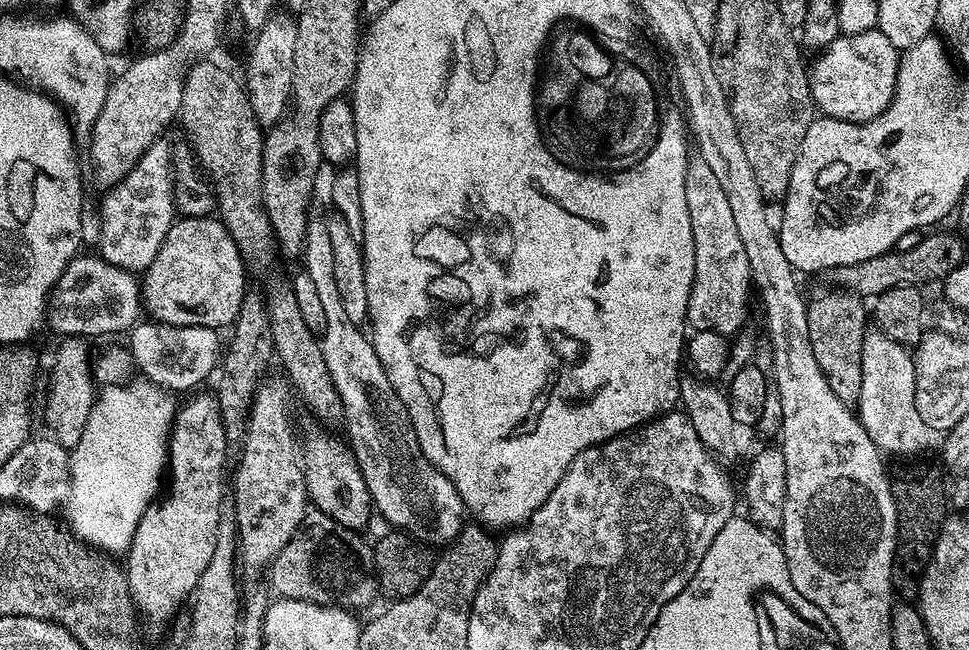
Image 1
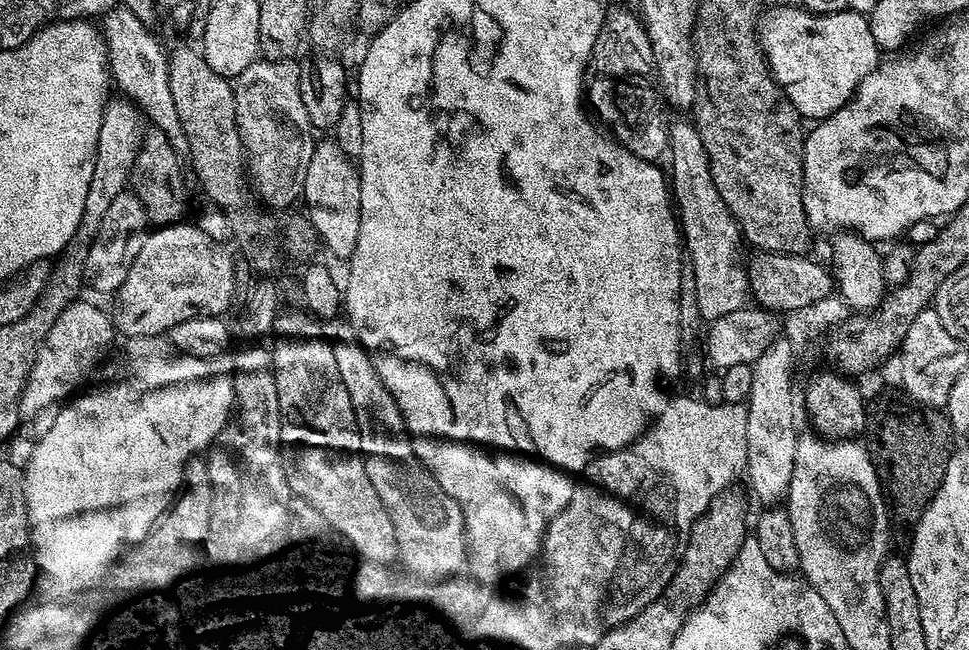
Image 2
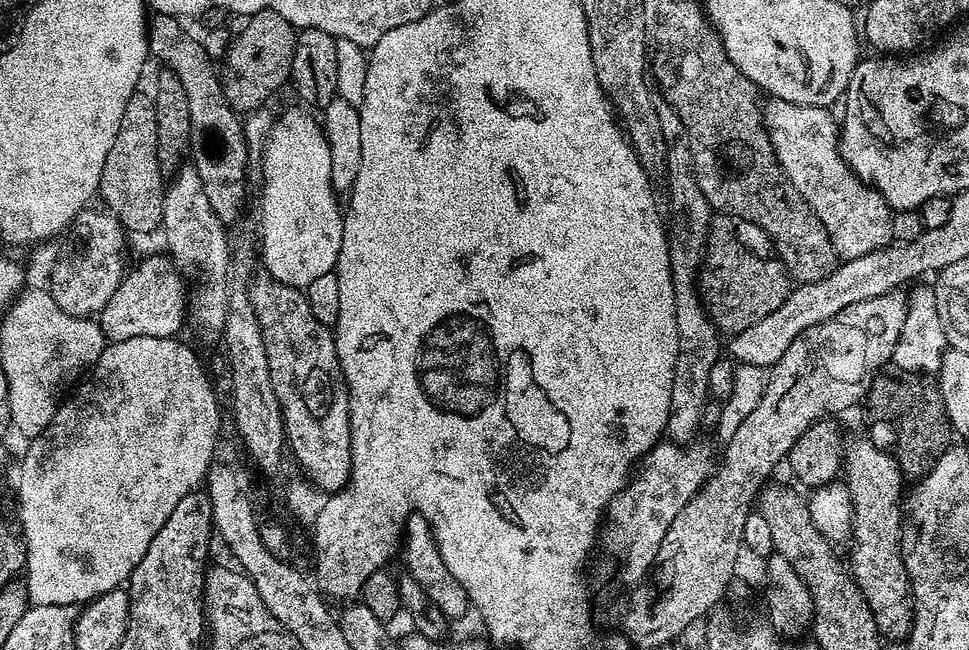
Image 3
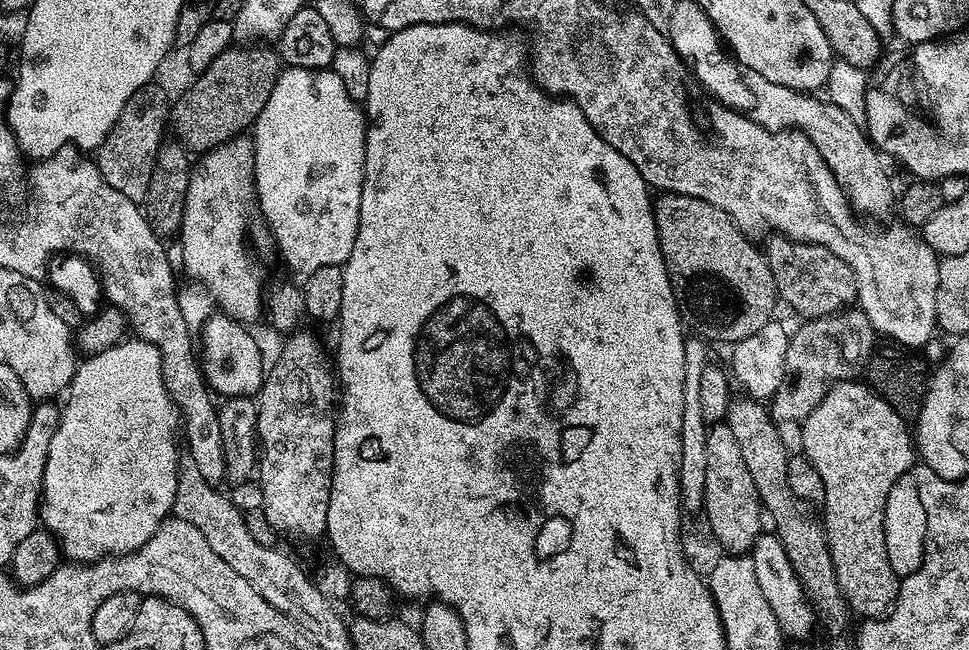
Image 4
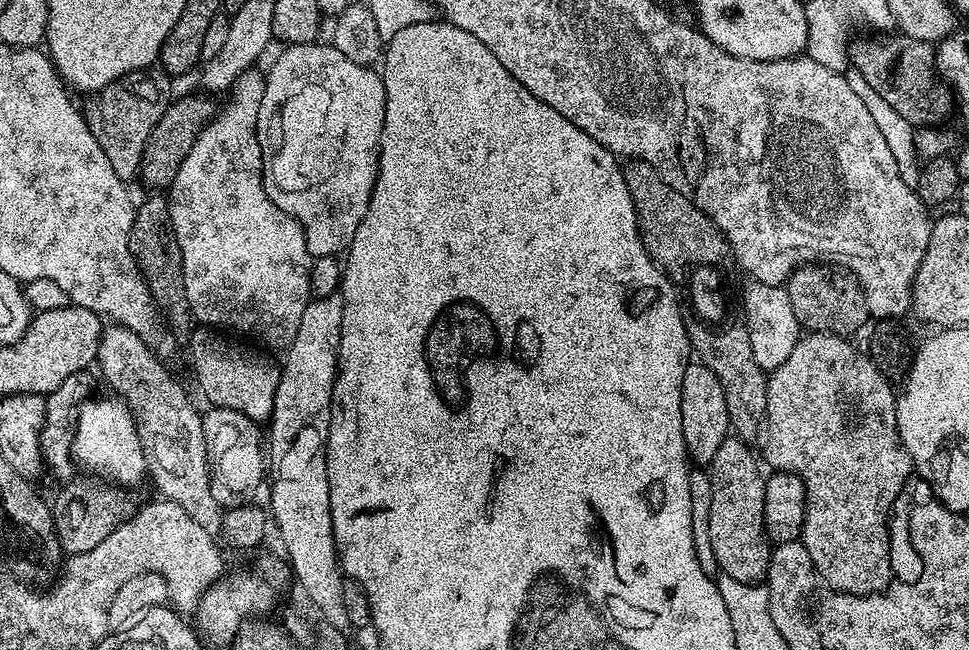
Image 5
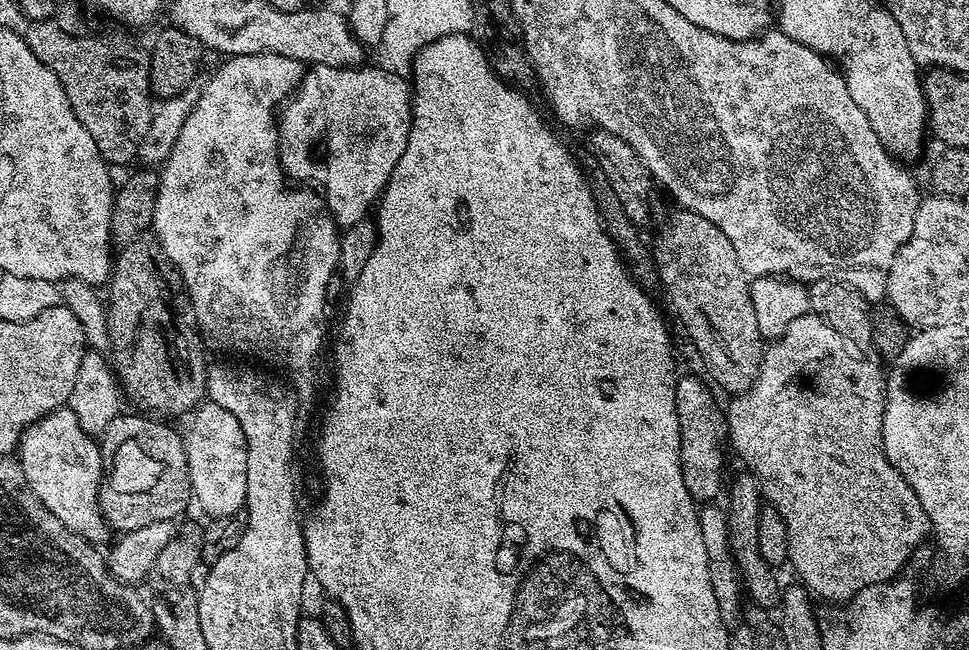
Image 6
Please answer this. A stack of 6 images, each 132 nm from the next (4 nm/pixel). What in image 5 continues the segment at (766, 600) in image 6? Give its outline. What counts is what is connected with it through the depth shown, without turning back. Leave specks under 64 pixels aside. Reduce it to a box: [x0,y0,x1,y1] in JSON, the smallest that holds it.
[710,438,772,584]

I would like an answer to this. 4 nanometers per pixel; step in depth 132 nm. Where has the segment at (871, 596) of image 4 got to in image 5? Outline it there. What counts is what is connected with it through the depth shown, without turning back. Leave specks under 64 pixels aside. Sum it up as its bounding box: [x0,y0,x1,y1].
[762,332,914,596]

